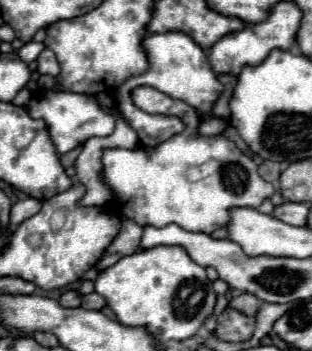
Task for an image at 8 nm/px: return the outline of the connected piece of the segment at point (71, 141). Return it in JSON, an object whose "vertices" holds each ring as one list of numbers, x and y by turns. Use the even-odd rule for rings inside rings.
{"vertices":[[65,90,35,92,29,106,27,106,27,112,31,118,41,118,47,122,51,140,57,146,59,154,65,154,73,148,81,146,85,140,89,140,89,136,109,136,109,132,113,132,115,120,117,120,117,116,113,116,111,112,103,110,97,104,95,96,75,94,75,92,65,92]]}

